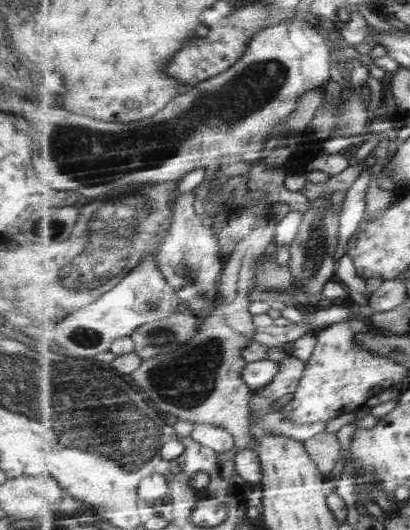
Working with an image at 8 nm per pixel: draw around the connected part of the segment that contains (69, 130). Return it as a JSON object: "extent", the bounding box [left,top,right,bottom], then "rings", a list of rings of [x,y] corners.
{"extent":[21,16,333,211],"rings":[[[297,16],[259,32],[253,38],[248,53],[233,69],[189,88],[188,92],[171,101],[159,114],[141,122],[99,120],[63,106],[45,106],[25,98],[21,114],[27,121],[31,120],[37,130],[31,136],[35,146],[32,148],[34,169],[45,182],[51,182],[51,178],[55,178],[55,188],[59,190],[69,190],[71,186],[89,198],[109,198],[123,194],[137,184],[143,188],[155,183],[180,180],[199,166],[207,167],[215,161],[223,163],[233,157],[251,166],[251,190],[266,193],[272,203],[287,203],[291,210],[309,211],[313,209],[312,201],[301,192],[289,191],[284,185],[286,174],[272,172],[261,157],[267,146],[265,140],[271,138],[271,132],[277,128],[277,124],[285,122],[299,108],[301,96],[331,79],[333,54],[323,38],[321,28],[317,25],[313,27],[305,18]]]}

